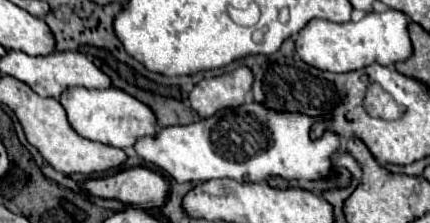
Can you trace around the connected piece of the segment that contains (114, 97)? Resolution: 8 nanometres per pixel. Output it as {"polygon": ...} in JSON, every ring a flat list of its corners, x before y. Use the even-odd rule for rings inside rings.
{"polygon":[[73,87,73,89,67,89,59,101,65,107,69,123,77,133,85,139,91,139,103,145,127,149,127,147,133,147,139,137,145,137,145,135,153,137,153,133,157,133,157,119,151,107,147,107,145,103,137,101,135,97,131,97,121,89,111,87,101,91,101,89]]}

